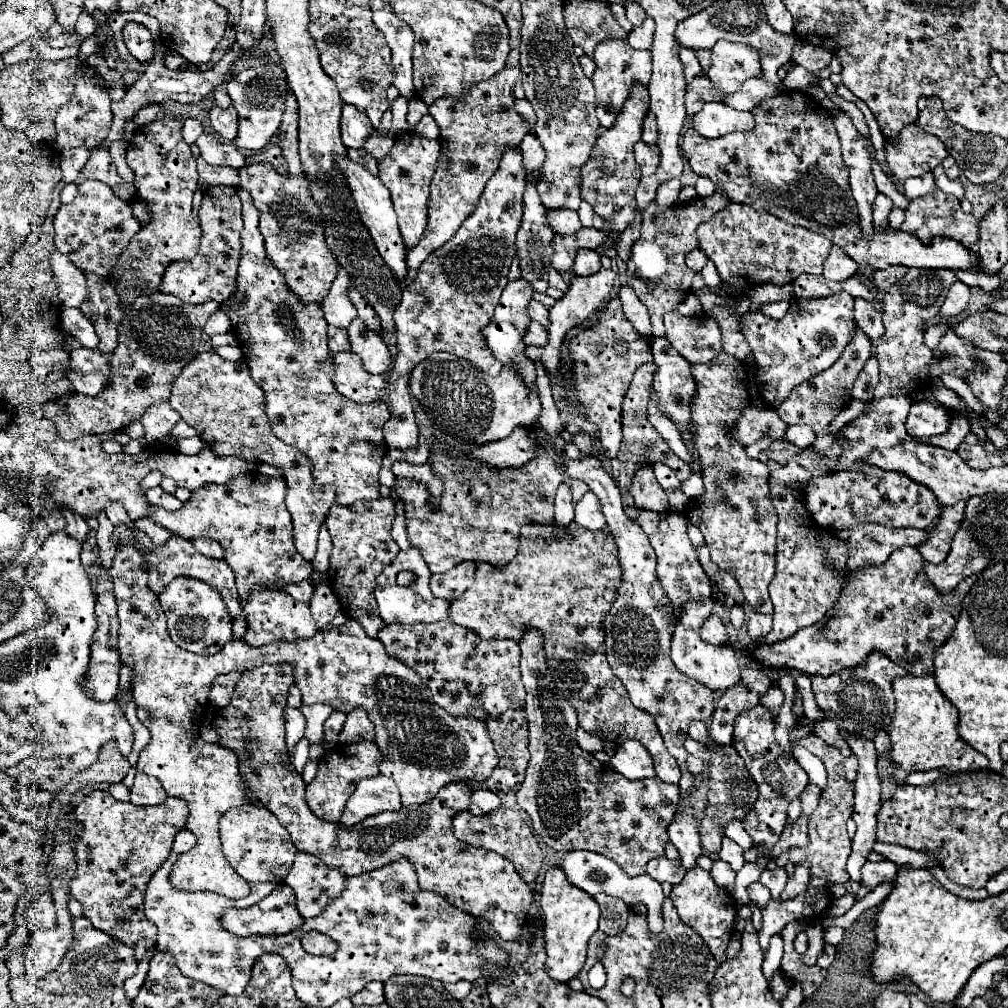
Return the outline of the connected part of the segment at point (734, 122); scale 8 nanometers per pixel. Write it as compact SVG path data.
M722 102L706 104L696 116L692 116L692 126L706 138L720 138L738 130L752 130L754 116L752 112L738 112Z

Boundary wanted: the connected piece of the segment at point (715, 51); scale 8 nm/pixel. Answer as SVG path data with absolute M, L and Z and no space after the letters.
M716 42L712 48L712 66L708 78L716 88L726 94L742 88L744 80L760 74L760 58L756 50L748 44L736 42Z

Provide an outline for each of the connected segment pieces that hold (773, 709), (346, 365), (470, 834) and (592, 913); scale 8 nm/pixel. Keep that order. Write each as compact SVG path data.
M770 686L770 690L760 700L760 704L766 706L766 710L770 710L770 714L774 714L774 722L776 722L778 720L778 710L784 704L784 692L776 686Z
M334 352L334 388L344 398L368 404L374 400L382 400L386 394L386 378L382 374L368 374L362 368L362 360L354 352Z
M500 806L498 810L494 810L494 814L484 814L484 816L474 816L466 810L458 812L454 816L454 836L470 846L476 846L476 848L486 848L486 850L494 850L498 852L500 856L508 858L516 872L526 880L526 882L534 882L536 878L536 862L540 856L542 856L542 850L538 846L538 840L532 832L532 826L528 822L528 818L522 814L522 812L516 812L516 810L510 810L506 806Z
M554 866L546 872L546 878L542 882L542 894L540 894L540 908L542 908L542 924L544 924L544 942L546 942L546 972L556 982L568 982L570 978L578 976L586 962L586 946L590 936L598 930L598 918L600 918L600 906L592 896L588 896L584 890L574 888L560 866Z

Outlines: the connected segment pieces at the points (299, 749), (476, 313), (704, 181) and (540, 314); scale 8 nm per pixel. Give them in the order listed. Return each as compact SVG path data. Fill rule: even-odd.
M302 738L302 740L298 742L298 746L296 746L296 750L294 750L294 760L292 760L292 764L294 764L294 768L298 770L298 774L304 772L304 766L306 766L306 762L308 762L308 748L310 748L310 742L308 742L306 738Z
M508 148L502 156L500 168L488 180L488 184L480 196L480 202L476 204L476 210L462 222L458 232L442 248L432 252L430 258L426 258L426 262L422 262L422 266L418 268L416 280L404 288L402 300L394 312L398 352L396 352L394 368L392 368L390 378L388 378L388 400L392 406L392 414L390 414L390 420L382 428L384 440L390 448L408 450L408 448L414 448L418 444L418 426L416 426L414 410L412 410L412 402L410 402L408 380L410 380L410 372L414 370L414 366L420 364L422 360L426 360L432 352L442 350L442 352L450 352L454 356L460 356L464 360L470 360L478 368L488 372L490 376L496 376L500 372L502 364L492 356L490 348L486 346L482 330L490 322L494 308L500 302L500 294L502 294L504 286L508 284L506 276L510 270L510 262L514 258L516 230L518 230L520 220L522 220L524 188L526 188L526 178L524 178L524 168L522 168L522 154L520 154L520 150Z
M698 178L698 182L696 182L696 192L698 192L698 196L702 196L702 198L706 198L706 196L710 196L710 194L714 194L716 192L716 186L714 186L714 182L710 182L708 178Z
M532 300L532 302L530 302L530 306L526 308L526 312L528 312L528 318L530 318L530 320L540 322L542 326L548 326L548 308L546 308L546 306L542 306L540 302Z

